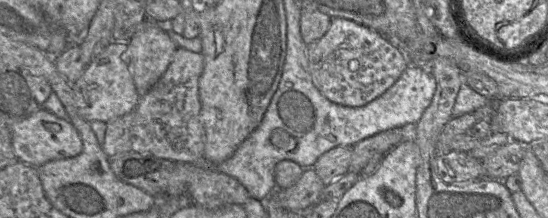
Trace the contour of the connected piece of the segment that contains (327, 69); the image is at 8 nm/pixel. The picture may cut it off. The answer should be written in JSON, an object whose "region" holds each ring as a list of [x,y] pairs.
{"region":[[[332,18],[325,35],[307,45],[307,59],[314,86],[331,102],[348,107],[361,107],[381,96],[407,67],[407,59],[382,34],[341,18]]]}

